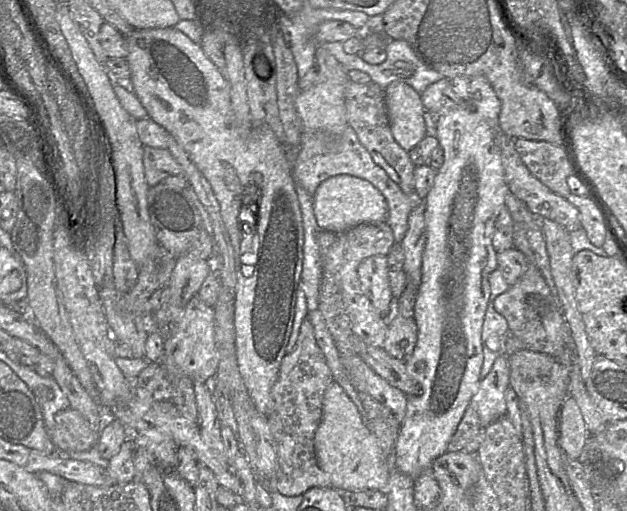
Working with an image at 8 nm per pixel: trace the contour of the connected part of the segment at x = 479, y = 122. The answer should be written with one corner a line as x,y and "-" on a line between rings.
475,76
470,79
468,100
464,100
459,107
438,115
436,119
437,139
444,151
444,162
424,200
426,243
414,307
418,335
414,351
406,360
407,372
420,386
420,394
407,399
406,414
395,445
397,469
414,479
425,471
431,471
433,461
447,452
448,443
481,380
481,332
491,293
489,275
497,268
497,252
491,241
496,217
510,192
501,154
496,145
496,134
500,130
500,110
501,102
489,81
484,76

